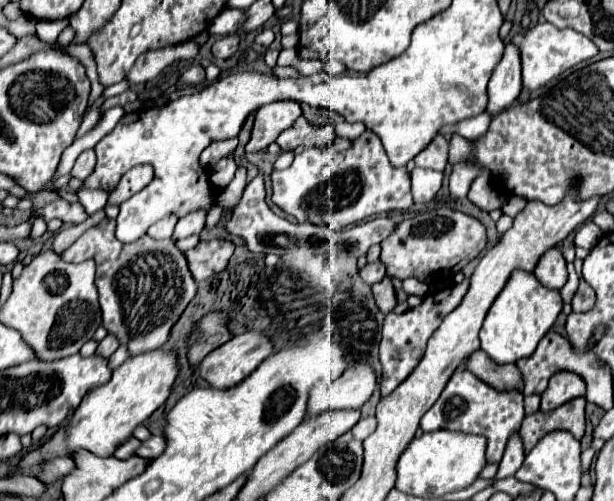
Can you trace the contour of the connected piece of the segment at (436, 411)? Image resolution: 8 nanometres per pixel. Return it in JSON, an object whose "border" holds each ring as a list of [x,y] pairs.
{"border":[[[456,370],[450,378],[450,384],[440,394],[438,402],[424,414],[420,428],[424,432],[432,430],[456,430],[466,434],[480,434],[488,438],[488,464],[498,464],[502,460],[506,442],[512,434],[518,432],[522,420],[524,420],[524,402],[520,392],[496,392],[488,384],[484,384],[480,378],[476,378],[468,370]]]}

